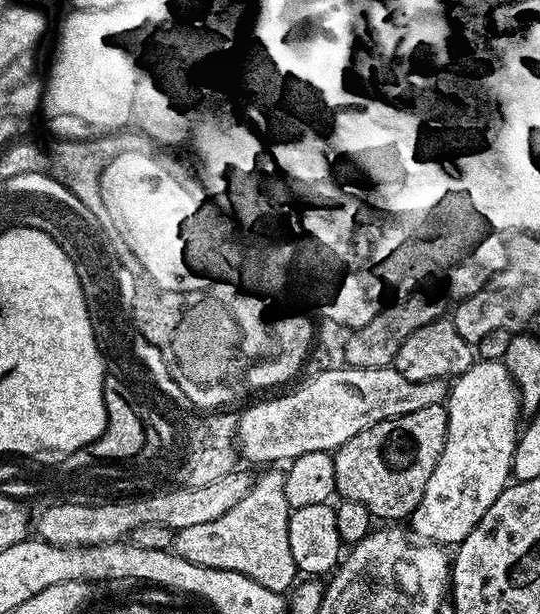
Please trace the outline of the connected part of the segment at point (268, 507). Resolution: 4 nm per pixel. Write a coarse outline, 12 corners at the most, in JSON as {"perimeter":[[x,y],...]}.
{"perimeter":[[284,472],[176,530],[191,563],[285,593],[299,577]]}

